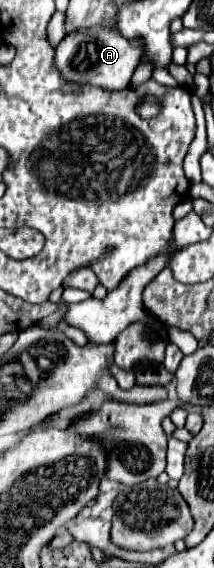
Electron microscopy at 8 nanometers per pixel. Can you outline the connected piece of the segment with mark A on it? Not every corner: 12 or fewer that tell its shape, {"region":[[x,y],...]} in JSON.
{"region":[[104,28],[68,34],[54,68],[106,90],[128,86],[140,42]]}

